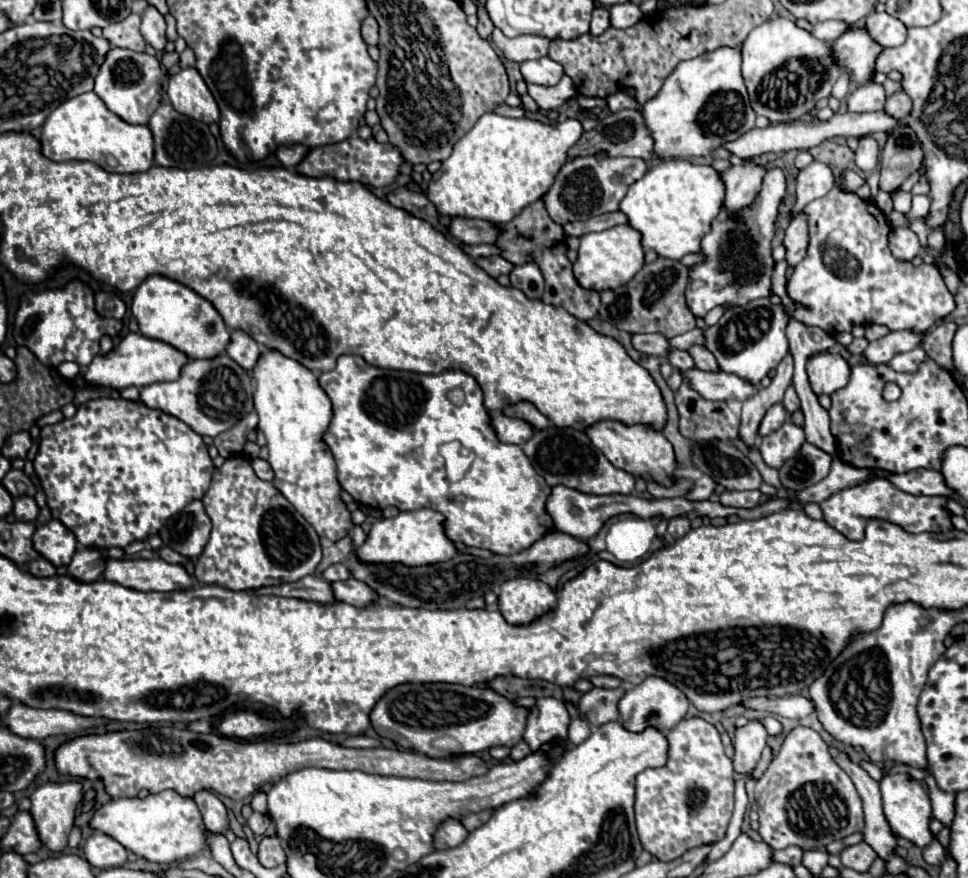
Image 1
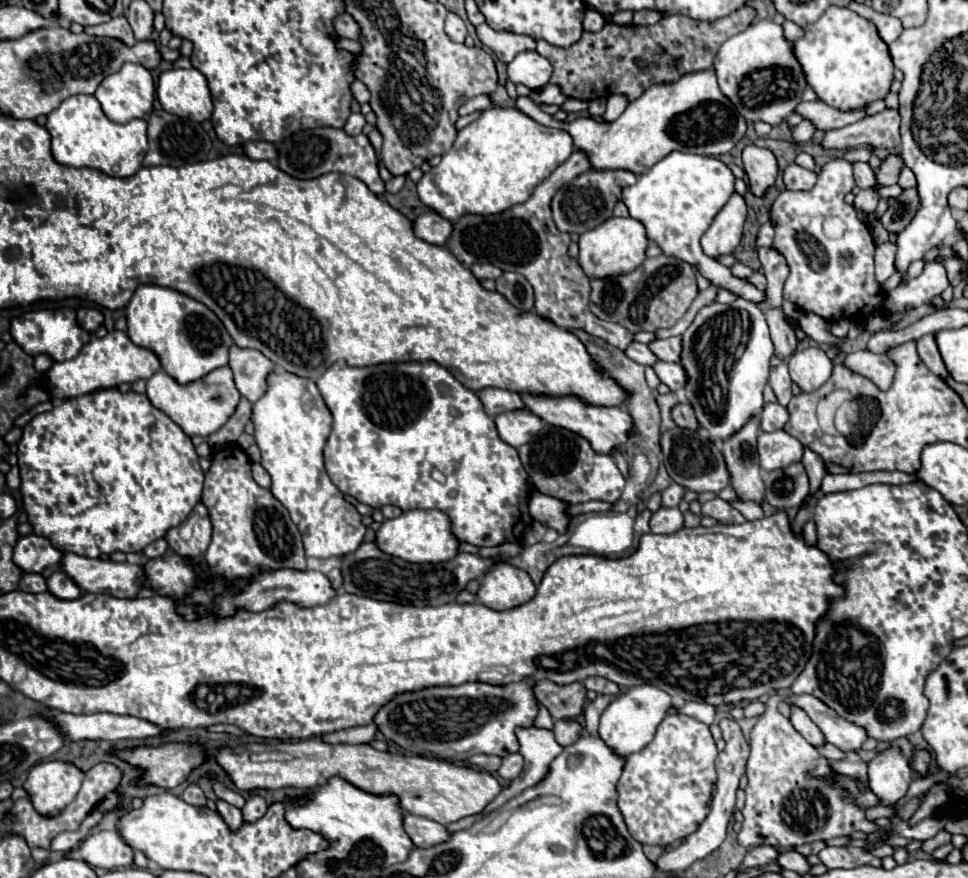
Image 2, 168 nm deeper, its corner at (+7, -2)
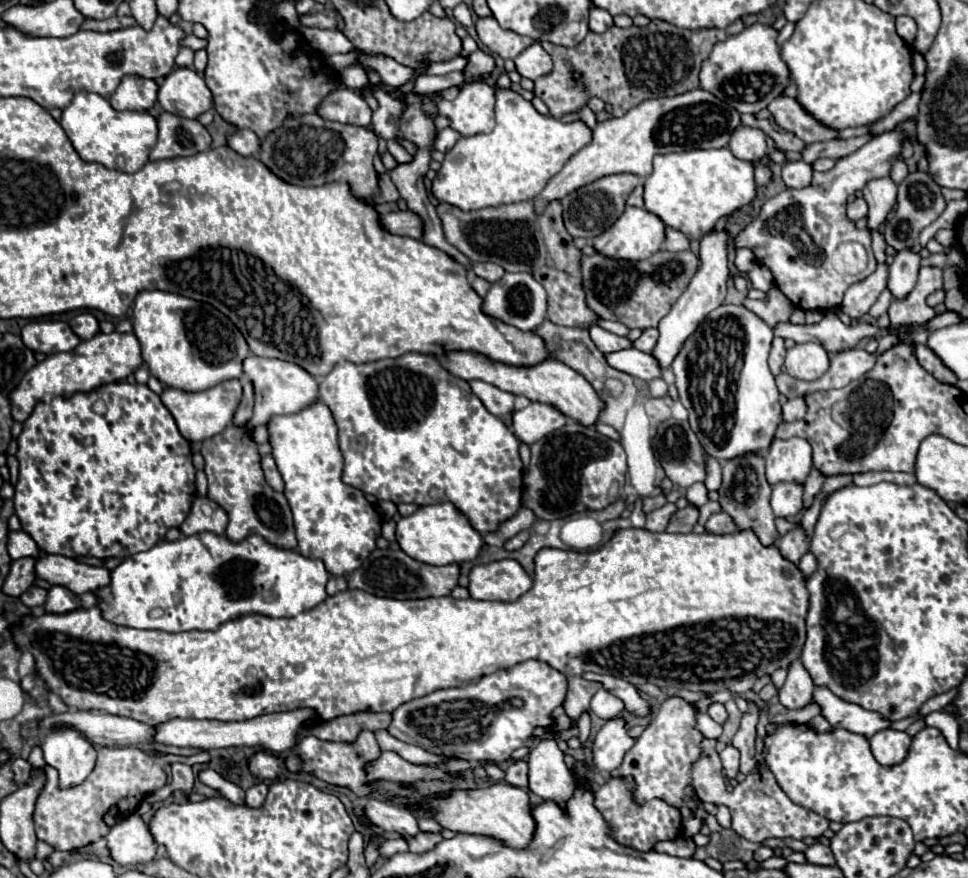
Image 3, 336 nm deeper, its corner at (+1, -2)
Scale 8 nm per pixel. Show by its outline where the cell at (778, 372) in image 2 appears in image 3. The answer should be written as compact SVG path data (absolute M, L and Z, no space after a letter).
M775 337L771 343L771 353L769 353L769 369L773 375L781 371L783 359L785 359L785 343L781 337Z

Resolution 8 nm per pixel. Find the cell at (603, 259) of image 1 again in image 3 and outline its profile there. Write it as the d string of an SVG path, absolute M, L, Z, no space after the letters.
M627 205L617 223L613 223L609 231L603 231L597 239L593 239L593 247L613 259L647 259L649 255L657 253L663 247L663 241L665 241L665 223L647 209Z

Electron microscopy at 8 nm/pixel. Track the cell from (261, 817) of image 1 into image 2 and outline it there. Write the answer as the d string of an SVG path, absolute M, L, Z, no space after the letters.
M253 795L251 799L247 799L247 803L243 807L243 821L245 823L255 823L265 815L265 811L267 811L265 799L259 797L259 795Z

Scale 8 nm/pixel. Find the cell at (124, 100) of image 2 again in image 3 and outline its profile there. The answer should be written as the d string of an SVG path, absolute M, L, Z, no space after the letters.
M125 77L121 79L115 93L109 97L109 103L117 111L149 111L157 101L157 85L151 79L143 77Z

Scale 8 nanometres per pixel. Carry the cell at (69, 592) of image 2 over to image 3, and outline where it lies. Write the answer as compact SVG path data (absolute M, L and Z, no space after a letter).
M51 587L47 593L45 611L47 613L69 613L79 609L79 597L65 587Z

